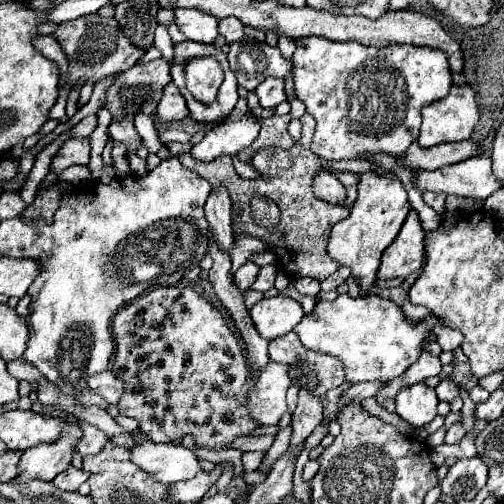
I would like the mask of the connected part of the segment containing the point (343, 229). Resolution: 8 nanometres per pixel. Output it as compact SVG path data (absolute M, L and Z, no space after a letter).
M369 171L359 177L361 177L361 181L359 181L357 201L353 203L349 217L339 221L333 227L331 239L327 243L327 253L341 267L349 267L351 275L359 283L361 295L369 295L377 281L381 255L387 249L387 245L397 237L411 205L407 201L407 191L403 189L401 181L393 173L379 177L373 171Z

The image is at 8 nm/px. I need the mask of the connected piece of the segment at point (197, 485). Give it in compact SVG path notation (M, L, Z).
M217 465L215 471L207 473L207 471L201 471L199 477L193 477L191 481L183 481L183 483L173 483L169 485L169 495L167 495L167 501L169 503L197 503L199 499L203 499L205 491L217 481L217 477L221 475L223 467Z

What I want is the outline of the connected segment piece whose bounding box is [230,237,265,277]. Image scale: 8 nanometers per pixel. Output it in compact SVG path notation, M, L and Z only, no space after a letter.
M239 237L239 241L235 241L233 253L231 253L231 276L233 277L239 267L247 262L251 253L263 251L263 249L265 249L265 245L259 239L255 239L255 237L249 237L249 239L247 237Z

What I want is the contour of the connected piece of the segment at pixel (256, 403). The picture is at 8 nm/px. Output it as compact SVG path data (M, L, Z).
M269 361L253 389L247 393L247 407L251 419L255 419L255 423L259 425L277 425L287 411L285 393L289 385L291 379L287 377L287 365Z

